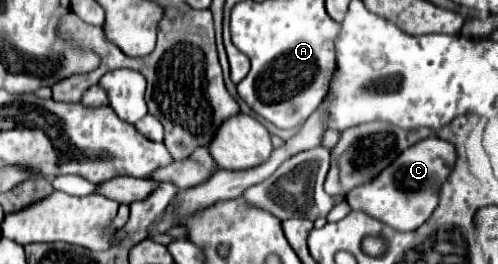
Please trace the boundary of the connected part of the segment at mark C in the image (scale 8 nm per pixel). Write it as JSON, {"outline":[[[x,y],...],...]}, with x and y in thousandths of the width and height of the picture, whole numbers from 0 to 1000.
{"outline":[[[857,519],[845,542],[817,557],[753,678],[705,716],[693,739],[693,761],[705,777],[705,792],[733,799],[797,875],[833,875],[878,784],[878,723],[914,633],[914,602],[914,557],[902,534]]]}

